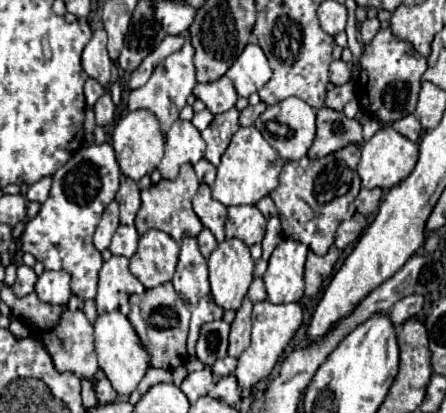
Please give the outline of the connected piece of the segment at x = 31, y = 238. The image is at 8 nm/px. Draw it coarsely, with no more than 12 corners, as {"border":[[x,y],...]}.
{"border":[[110,143],[90,145],[56,173],[20,237],[46,269],[72,275],[94,299],[92,245],[120,185]]}

